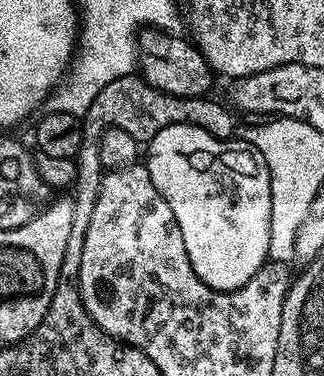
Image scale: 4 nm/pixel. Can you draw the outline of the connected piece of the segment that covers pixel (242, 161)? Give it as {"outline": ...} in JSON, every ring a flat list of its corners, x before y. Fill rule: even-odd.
{"outline":[[181,125,164,128,148,142,144,150,144,165,146,171,152,176,152,184,156,184,158,191,166,196,168,208,172,208,172,216,176,216,176,224,180,224,180,236,184,236,184,248,188,252,188,260,196,276,200,276,200,280,214,290,238,290,244,284,248,284,248,280,252,280,252,276,260,272,260,268,266,265,270,257,268,236,272,228,272,184,268,164,264,164,264,156,260,156,257,148,251,146,249,142,217,139,216,136,210,135,202,128]]}

